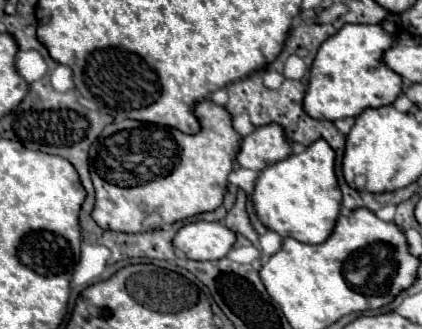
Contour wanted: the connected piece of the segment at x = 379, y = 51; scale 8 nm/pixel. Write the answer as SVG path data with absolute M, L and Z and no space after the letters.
M344 24L318 48L304 96L306 114L318 120L342 120L348 116L358 116L366 108L392 104L402 92L404 84L402 76L390 70L382 56L394 44L396 38L384 32L380 24Z

